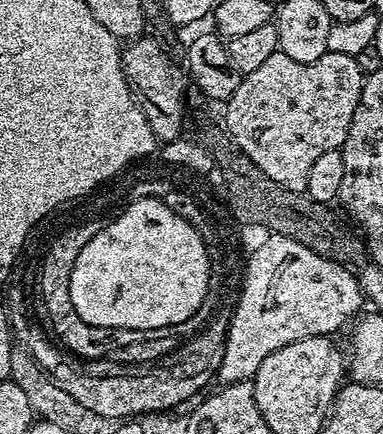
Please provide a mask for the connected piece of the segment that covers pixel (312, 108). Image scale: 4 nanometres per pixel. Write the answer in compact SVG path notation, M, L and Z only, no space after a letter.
M277 50L273 53L273 57L268 57L257 70L240 78L237 89L225 103L225 107L227 107L225 130L227 134L233 137L236 145L243 150L245 157L249 157L249 161L253 161L253 165L257 165L257 169L263 174L264 180L272 179L273 181L277 181L277 185L281 185L290 191L306 192L309 185L309 172L313 166L313 161L317 161L317 157L322 157L325 153L338 151L342 148L345 137L349 133L349 125L353 121L353 113L359 104L363 80L365 78L365 71L359 68L359 62L360 60L354 55L326 51L324 55L317 57L317 61L298 63L297 61L293 61L293 57L285 57L282 51Z

